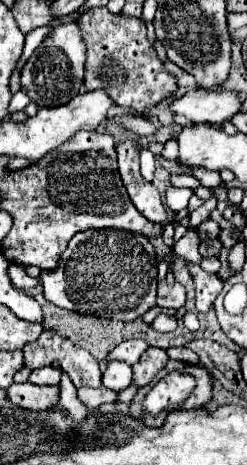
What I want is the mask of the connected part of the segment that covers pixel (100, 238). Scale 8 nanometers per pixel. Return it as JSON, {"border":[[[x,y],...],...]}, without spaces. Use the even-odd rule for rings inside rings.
{"border":[[[93,229],[77,233],[69,241],[55,271],[41,271],[39,279],[45,299],[61,309],[93,313],[93,317],[133,321],[155,307],[155,269],[155,249],[147,237],[121,229]]]}

